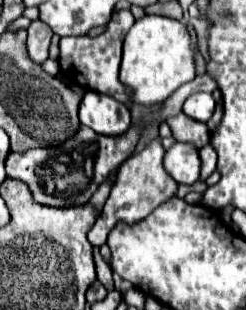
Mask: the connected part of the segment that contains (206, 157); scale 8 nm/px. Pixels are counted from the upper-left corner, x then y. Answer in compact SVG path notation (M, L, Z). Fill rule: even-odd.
M211 142L205 144L205 146L199 150L199 156L201 156L201 162L203 162L201 180L205 180L205 178L215 170L215 164L217 164L217 154L215 154L215 148L211 148Z

